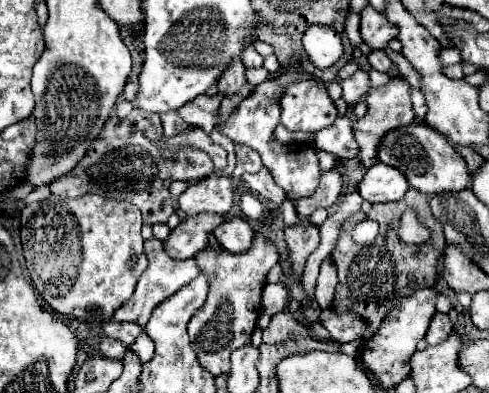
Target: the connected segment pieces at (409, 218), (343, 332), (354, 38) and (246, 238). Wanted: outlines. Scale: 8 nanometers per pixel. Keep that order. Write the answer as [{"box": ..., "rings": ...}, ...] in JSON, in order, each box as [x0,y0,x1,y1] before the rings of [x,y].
[{"box":[398,211,430,245],"rings":[[[414,211],[404,213],[398,235],[404,243],[410,243],[410,245],[422,245],[422,243],[428,243],[430,239],[430,231],[422,223],[418,223]]]},{"box":[320,309,366,343],"rings":[[[324,309],[320,313],[320,323],[328,329],[330,337],[340,343],[360,339],[366,331],[364,321],[360,317],[354,317],[354,313],[344,313],[342,317],[338,317],[338,313],[332,313],[332,309]]]},{"box":[344,13,362,47],"rings":[[[350,13],[346,19],[344,32],[354,47],[358,47],[362,43],[360,37],[360,15],[358,13]]]},{"box":[214,217,254,253],"rings":[[[232,217],[224,221],[216,231],[214,231],[218,243],[230,251],[230,253],[244,253],[252,247],[254,231],[252,227],[242,219],[242,217]]]}]

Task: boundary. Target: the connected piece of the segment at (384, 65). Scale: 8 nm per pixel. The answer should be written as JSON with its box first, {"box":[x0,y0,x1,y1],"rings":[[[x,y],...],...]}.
{"box":[366,49,392,73],"rings":[[[378,49],[370,51],[370,55],[368,55],[366,59],[368,59],[368,63],[370,63],[376,71],[382,71],[382,73],[386,73],[386,71],[390,69],[390,65],[392,65],[392,61],[388,59],[388,55],[386,55],[384,51],[378,51]]]}

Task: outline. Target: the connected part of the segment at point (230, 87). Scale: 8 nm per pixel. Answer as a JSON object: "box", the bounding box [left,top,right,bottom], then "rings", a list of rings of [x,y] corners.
{"box":[218,61,246,97],"rings":[[[234,61],[234,65],[230,65],[230,69],[226,69],[226,73],[222,75],[222,81],[218,81],[218,93],[222,93],[224,97],[232,97],[240,93],[244,85],[246,85],[246,69],[242,61]]]}

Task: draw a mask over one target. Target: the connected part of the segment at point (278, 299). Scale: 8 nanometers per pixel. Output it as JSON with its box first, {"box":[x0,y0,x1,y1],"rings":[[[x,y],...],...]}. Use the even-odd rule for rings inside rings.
{"box":[262,283,288,317],"rings":[[[268,283],[264,287],[264,293],[262,293],[262,311],[266,315],[272,317],[272,315],[284,311],[286,301],[288,301],[288,293],[286,293],[282,283],[274,283],[274,285]]]}

